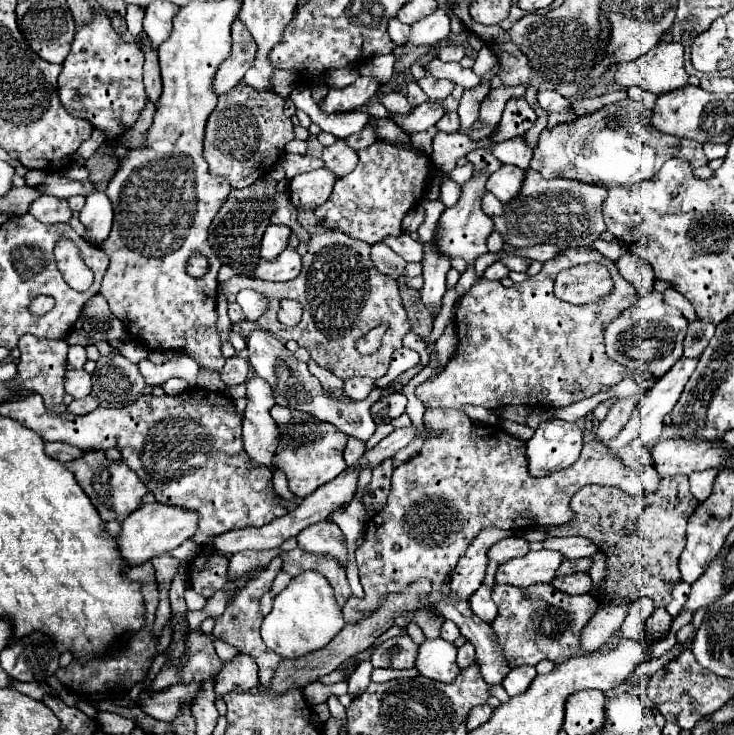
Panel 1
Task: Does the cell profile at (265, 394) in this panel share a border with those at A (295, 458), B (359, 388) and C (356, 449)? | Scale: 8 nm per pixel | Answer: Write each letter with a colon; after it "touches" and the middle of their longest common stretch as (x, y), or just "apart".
A: touches (278, 432)
B: apart
C: apart

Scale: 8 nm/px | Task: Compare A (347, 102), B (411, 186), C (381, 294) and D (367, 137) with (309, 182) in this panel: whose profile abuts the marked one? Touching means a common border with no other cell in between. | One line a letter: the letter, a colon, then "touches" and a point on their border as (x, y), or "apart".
A: apart
B: touches (329, 196)
C: touches (306, 209)
D: apart

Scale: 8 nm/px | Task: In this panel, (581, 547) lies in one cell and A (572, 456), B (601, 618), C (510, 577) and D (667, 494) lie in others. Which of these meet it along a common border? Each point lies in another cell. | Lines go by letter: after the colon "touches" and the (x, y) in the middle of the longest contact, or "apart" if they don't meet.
A: apart
B: apart
C: touches (554, 551)
D: touches (575, 535)

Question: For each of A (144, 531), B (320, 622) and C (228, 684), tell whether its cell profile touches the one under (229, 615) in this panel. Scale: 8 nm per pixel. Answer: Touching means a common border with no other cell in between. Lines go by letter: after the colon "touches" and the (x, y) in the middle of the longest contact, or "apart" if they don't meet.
A: apart
B: touches (265, 643)
C: touches (255, 664)

